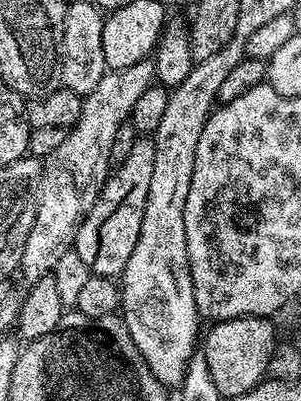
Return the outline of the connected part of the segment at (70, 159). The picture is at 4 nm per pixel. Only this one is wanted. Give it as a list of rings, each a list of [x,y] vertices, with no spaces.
[[[149,61],[118,71],[106,70],[95,89],[82,98],[79,121],[66,130],[59,146],[44,156],[35,225],[31,225],[31,233],[27,233],[27,245],[23,245],[19,268],[19,275],[25,278],[26,284],[53,274],[55,261],[59,261],[63,253],[73,250],[79,225],[87,217],[91,205],[95,205],[101,187],[111,174],[111,141],[115,141],[119,125],[130,122],[135,101],[139,101],[139,97],[143,97],[146,89],[154,83],[153,65]]]

